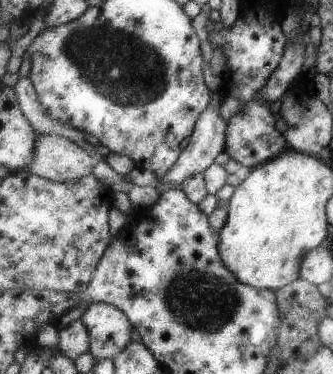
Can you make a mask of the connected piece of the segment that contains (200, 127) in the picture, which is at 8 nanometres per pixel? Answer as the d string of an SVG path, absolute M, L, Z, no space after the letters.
M212 102L205 114L201 115L196 124L195 132L189 138L189 144L177 159L168 173L153 183L184 184L188 178L204 173L217 156L226 150L228 137L228 122L221 118L219 106L213 107Z

